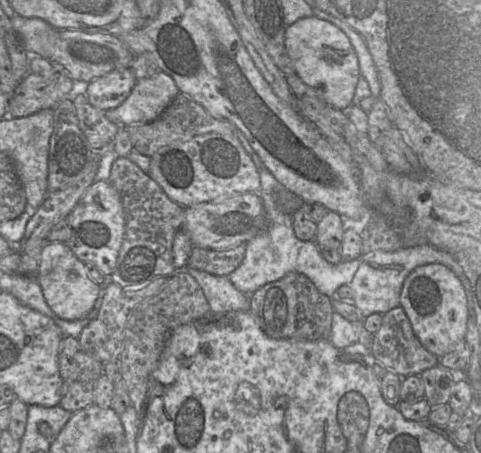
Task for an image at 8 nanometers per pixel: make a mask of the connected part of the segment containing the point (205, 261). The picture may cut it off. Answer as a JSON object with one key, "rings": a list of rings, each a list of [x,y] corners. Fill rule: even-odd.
{"rings":[[[240,244],[226,250],[217,251],[193,247],[187,262],[187,268],[201,270],[216,276],[228,277],[242,263],[246,244]]]}

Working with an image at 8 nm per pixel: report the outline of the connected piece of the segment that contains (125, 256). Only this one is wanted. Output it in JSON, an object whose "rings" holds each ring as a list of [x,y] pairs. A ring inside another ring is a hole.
{"rings":[[[118,157],[113,162],[109,181],[120,196],[126,225],[116,267],[111,276],[112,282],[123,288],[137,289],[147,286],[156,278],[175,274],[178,269],[173,262],[173,241],[177,231],[183,227],[185,208],[172,201],[148,173],[127,157]]]}

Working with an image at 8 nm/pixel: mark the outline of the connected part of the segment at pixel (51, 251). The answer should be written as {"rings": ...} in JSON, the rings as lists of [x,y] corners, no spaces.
{"rings":[[[44,243],[36,279],[47,305],[58,318],[67,321],[85,317],[93,308],[100,291],[100,286],[86,272],[85,264],[63,243]]]}

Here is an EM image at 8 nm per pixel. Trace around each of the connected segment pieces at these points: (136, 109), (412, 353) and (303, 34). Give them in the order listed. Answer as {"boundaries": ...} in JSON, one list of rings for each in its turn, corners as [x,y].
{"boundaries":[[[[158,71],[150,78],[137,80],[126,100],[104,112],[105,117],[120,126],[147,124],[161,116],[180,93],[174,80]]],[[[401,306],[383,314],[380,329],[371,337],[370,351],[376,361],[400,377],[419,375],[438,364],[438,357],[426,350],[414,334],[410,320]]],[[[315,16],[301,18],[286,28],[285,49],[296,74],[306,85],[320,90],[329,106],[347,110],[353,104],[361,76],[359,61],[348,36],[342,30]]]]}

